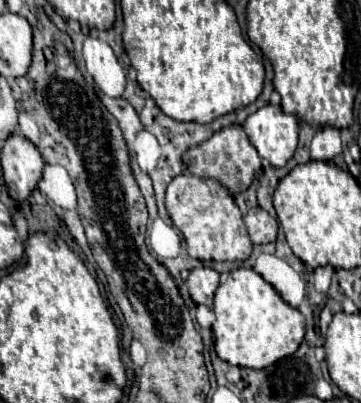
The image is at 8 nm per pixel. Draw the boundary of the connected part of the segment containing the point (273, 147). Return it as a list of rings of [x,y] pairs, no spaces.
[[[264,105],[244,121],[244,131],[262,159],[284,167],[298,145],[298,117],[282,111],[280,105]]]

